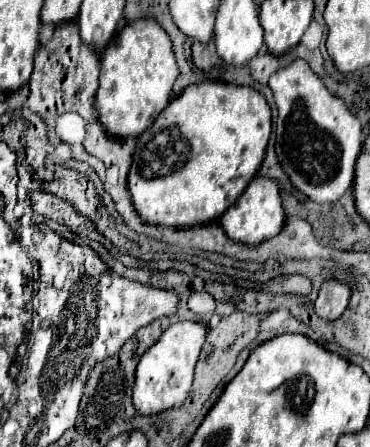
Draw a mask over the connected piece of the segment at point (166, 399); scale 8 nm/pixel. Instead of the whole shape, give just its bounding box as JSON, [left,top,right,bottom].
[132,322,208,416]

